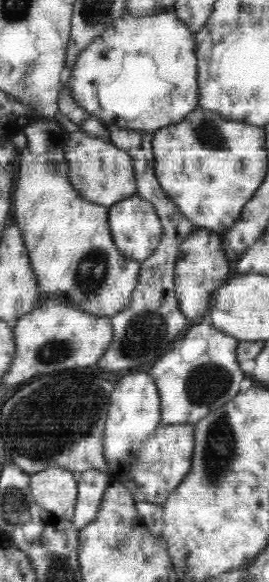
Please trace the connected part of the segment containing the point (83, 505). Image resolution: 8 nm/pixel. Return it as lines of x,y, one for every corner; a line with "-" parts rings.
95,469
75,471
73,476
78,485
78,498
72,522
77,531
81,531
96,520
105,492
113,479

